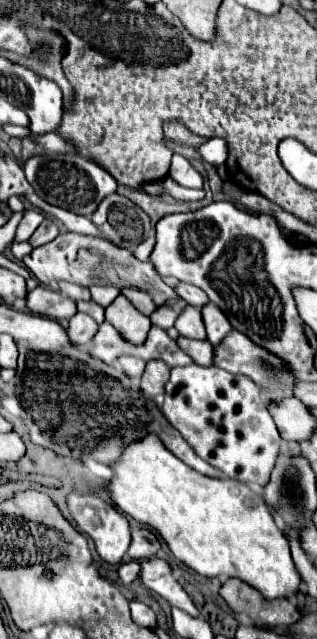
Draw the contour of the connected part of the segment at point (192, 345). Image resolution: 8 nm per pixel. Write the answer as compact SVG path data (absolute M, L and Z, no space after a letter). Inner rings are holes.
M179 335L177 343L197 365L207 367L207 365L213 363L213 347L211 347L211 343L199 341L199 339L187 339L183 335Z

